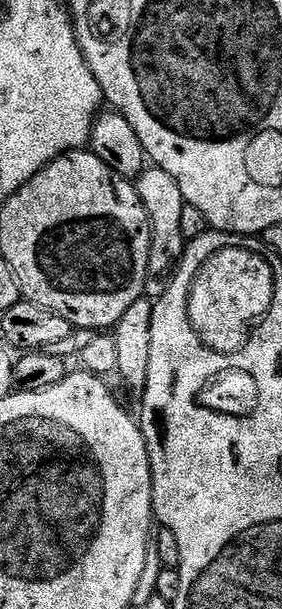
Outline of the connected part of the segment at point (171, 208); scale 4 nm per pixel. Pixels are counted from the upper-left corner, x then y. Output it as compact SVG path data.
M148 166L137 180L139 196L147 210L147 220L151 222L151 248L149 249L149 269L145 281L146 298L154 301L165 297L165 289L169 289L175 268L183 259L185 240L181 233L181 213L185 206L181 185L169 173L159 167Z

